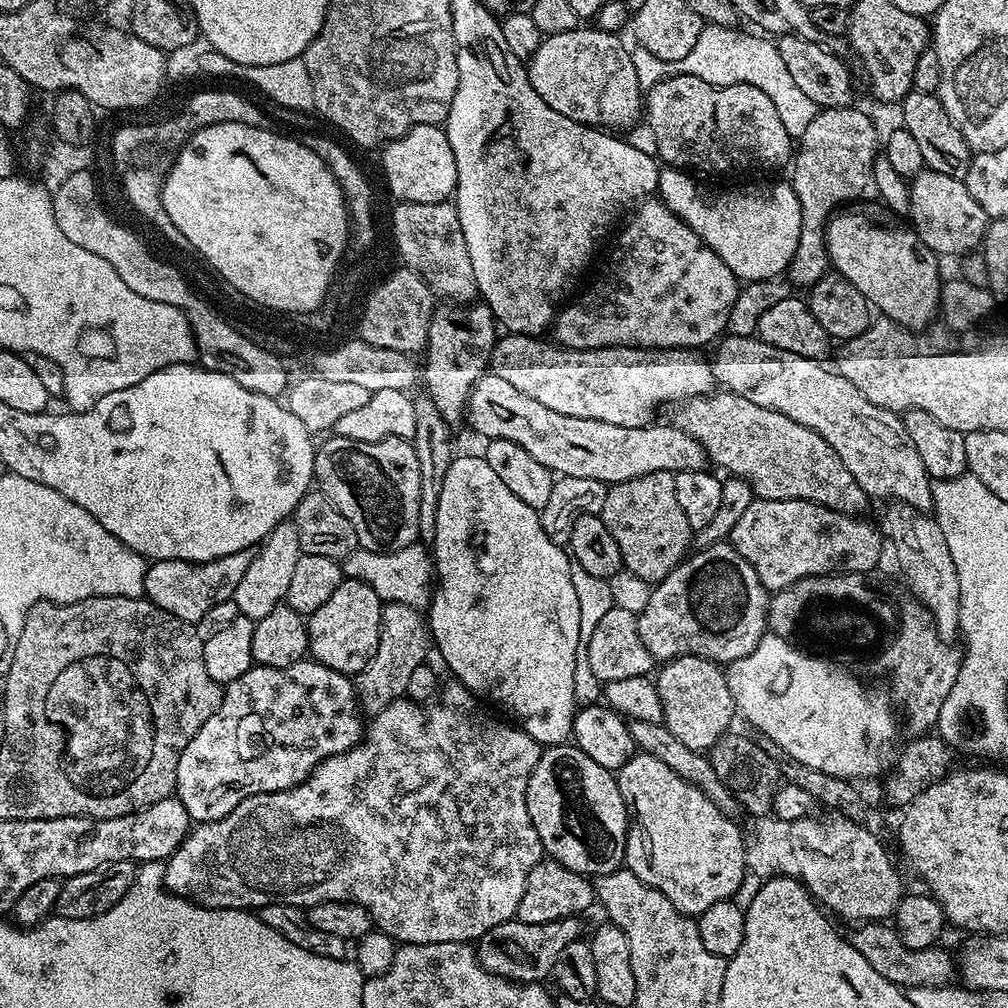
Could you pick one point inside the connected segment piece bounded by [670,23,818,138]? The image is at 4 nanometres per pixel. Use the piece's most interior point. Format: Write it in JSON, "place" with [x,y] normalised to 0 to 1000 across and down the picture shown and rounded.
{"place":[717,56]}

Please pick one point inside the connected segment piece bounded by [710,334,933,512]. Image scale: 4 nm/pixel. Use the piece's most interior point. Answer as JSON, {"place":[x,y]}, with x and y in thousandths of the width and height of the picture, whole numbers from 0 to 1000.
{"place":[865,438]}

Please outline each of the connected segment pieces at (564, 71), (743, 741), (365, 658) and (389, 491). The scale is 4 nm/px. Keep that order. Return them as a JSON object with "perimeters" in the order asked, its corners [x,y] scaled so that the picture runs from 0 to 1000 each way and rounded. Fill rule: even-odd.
{"perimeters":[[[[573,26],[562,34],[540,36],[522,63],[526,81],[530,89],[534,89],[534,97],[538,97],[542,105],[554,109],[554,113],[562,113],[562,117],[574,123],[590,125],[596,129],[626,128],[637,115],[637,88],[633,73],[629,70],[624,45],[619,45],[615,39],[612,33],[595,32],[589,26]]],[[[730,724],[718,727],[712,736],[701,747],[701,752],[706,758],[708,768],[724,784],[731,799],[743,806],[743,811],[760,810],[765,807],[766,793],[770,783],[776,777],[776,762],[769,758],[748,735],[742,730],[733,730]]],[[[338,574],[335,585],[327,589],[327,594],[320,601],[315,601],[310,611],[305,612],[306,646],[309,654],[314,655],[319,661],[327,661],[327,665],[335,665],[340,671],[352,672],[371,653],[371,645],[375,645],[375,629],[377,628],[377,605],[379,596],[363,577],[358,575]]],[[[332,431],[322,437],[313,446],[312,476],[316,487],[351,522],[356,543],[368,548],[390,548],[414,539],[416,466],[409,438],[388,433],[379,438],[351,438]]]]}

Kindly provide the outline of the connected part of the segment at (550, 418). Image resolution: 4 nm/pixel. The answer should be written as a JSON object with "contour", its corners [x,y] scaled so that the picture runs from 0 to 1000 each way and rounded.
{"contour":[[[487,371],[476,373],[474,379],[469,382],[466,387],[466,391],[464,392],[464,404],[462,406],[462,421],[465,421],[474,432],[480,433],[479,436],[481,438],[505,437],[514,442],[518,442],[518,446],[522,446],[522,450],[526,450],[526,454],[538,458],[538,462],[545,464],[553,473],[589,474],[593,478],[597,478],[604,482],[616,480],[625,474],[633,474],[637,470],[649,470],[650,468],[666,468],[670,470],[673,468],[680,468],[681,466],[699,466],[704,460],[700,446],[696,446],[696,442],[692,438],[688,438],[688,435],[685,435],[685,431],[681,431],[668,420],[663,419],[663,421],[654,421],[654,419],[648,419],[640,423],[640,425],[626,425],[625,423],[605,423],[605,419],[589,419],[585,415],[565,415],[565,411],[553,411],[550,407],[538,403],[538,399],[533,399],[530,395],[525,395],[522,391],[518,391],[518,387],[513,387],[510,383],[506,383],[506,379],[502,379],[498,375],[494,375]]]}

